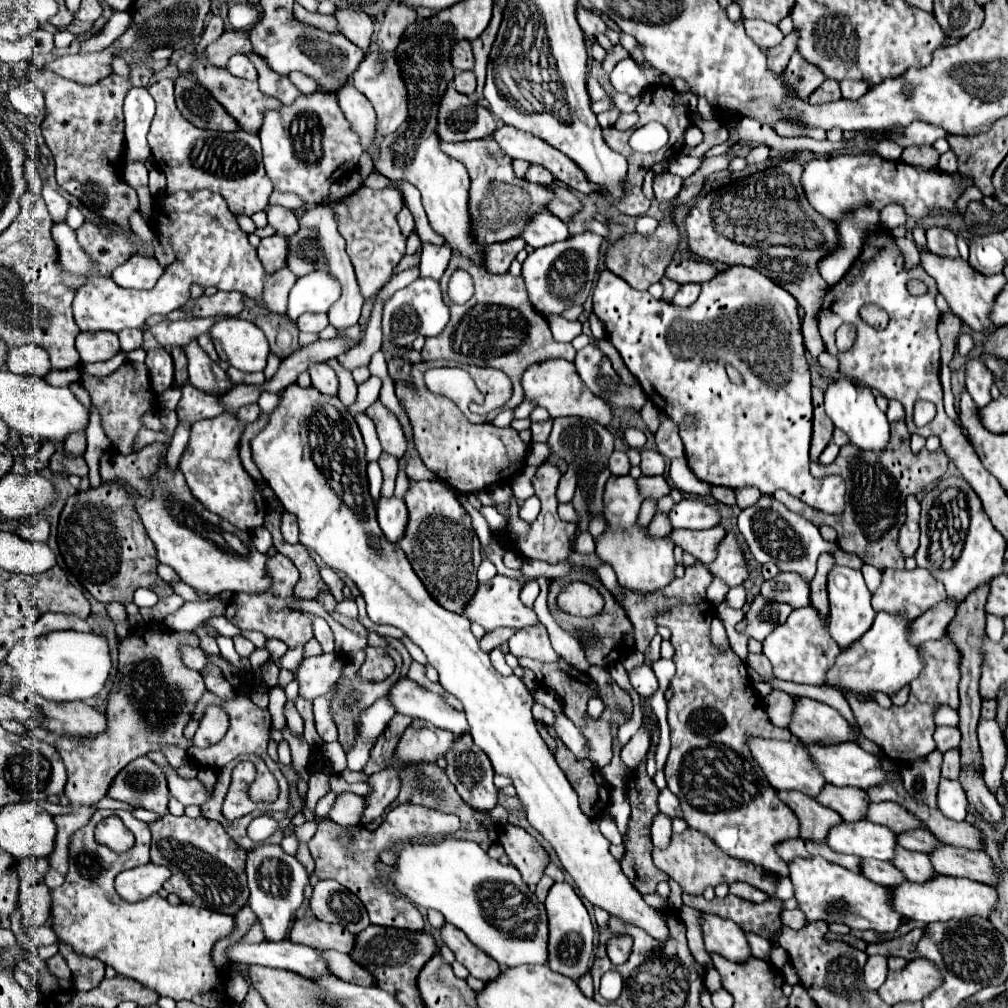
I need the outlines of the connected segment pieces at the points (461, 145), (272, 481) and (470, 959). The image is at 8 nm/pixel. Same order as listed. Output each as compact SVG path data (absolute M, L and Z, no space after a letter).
M492 138L470 140L470 142L442 142L442 150L448 156L460 160L470 174L470 220L478 244L506 242L520 234L526 222L514 222L516 218L530 220L550 202L550 188L532 184L524 178L516 178L512 170L512 158L498 148L498 142Z
M290 384L278 408L270 414L268 426L252 440L252 458L260 468L266 484L274 490L278 500L284 504L286 512L294 514L300 524L300 544L308 550L314 550L332 570L346 574L360 590L366 600L368 618L374 624L390 624L400 628L428 658L428 664L436 668L440 676L440 684L446 692L456 696L466 712L470 734L474 742L488 754L492 760L494 772L512 778L512 784L518 792L522 808L526 812L528 822L544 836L544 840L556 850L564 870L572 876L582 896L588 898L594 906L604 908L608 914L618 916L634 926L640 926L650 936L660 942L668 938L668 926L664 918L650 908L640 892L630 884L626 874L622 872L618 860L608 852L610 842L598 830L596 820L590 820L578 806L578 796L566 780L564 772L558 768L552 752L536 730L536 722L532 718L532 694L526 690L520 678L504 678L494 670L486 652L480 650L478 640L470 632L470 622L464 616L444 610L424 588L420 578L414 574L408 558L398 548L398 544L390 544L376 520L376 510L368 494L368 478L366 478L366 458L362 434L354 416L342 406L338 398L322 396L314 386L302 388L298 384Z
M446 924L440 930L440 936L442 936L442 942L456 954L456 960L460 960L460 964L464 964L472 976L476 976L484 982L490 982L502 974L498 962L492 960L490 956L486 956L480 948L476 948L466 938L466 934L462 930L458 930L456 926Z

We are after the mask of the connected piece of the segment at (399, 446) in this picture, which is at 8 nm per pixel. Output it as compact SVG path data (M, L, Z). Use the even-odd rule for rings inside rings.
M380 400L370 404L366 408L366 414L376 424L376 432L382 442L382 450L396 458L402 458L406 452L406 438L404 438L404 430L402 430L402 424L398 422L398 418Z

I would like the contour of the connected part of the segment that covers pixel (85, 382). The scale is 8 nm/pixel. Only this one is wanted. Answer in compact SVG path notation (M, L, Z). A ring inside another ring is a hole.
M126 362L116 372L108 374L108 376L84 374L82 376L82 386L90 392L92 404L98 406L98 410L102 414L102 428L112 442L112 450L116 450L120 454L134 452L132 444L134 444L134 438L136 438L138 430L142 428L140 416L150 408L150 398L154 398L154 390L150 386L146 364Z

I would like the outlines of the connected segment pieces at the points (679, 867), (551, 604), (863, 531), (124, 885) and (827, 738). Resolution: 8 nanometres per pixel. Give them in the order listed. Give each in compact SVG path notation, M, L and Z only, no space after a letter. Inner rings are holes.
M686 828L682 834L674 834L672 842L666 850L654 848L652 858L654 858L654 864L662 872L666 872L672 880L676 880L680 884L684 894L702 894L708 886L714 888L718 884L746 882L746 884L766 892L768 896L774 896L778 880L780 880L776 874L772 874L772 872L768 872L760 866L754 866L750 862L742 862L742 860L736 860L736 858L728 856L706 834L702 834L698 830L692 830L692 828Z
M572 571L567 578L555 578L550 580L548 607L550 612L554 614L554 618L558 620L558 624L560 624L560 626L562 626L565 630L568 630L572 636L576 636L576 630L582 630L582 628L584 628L584 630L590 630L592 634L596 634L596 636L600 638L594 646L582 644L582 648L584 648L584 654L586 654L586 658L590 660L590 664L596 664L596 666L604 666L604 668L606 668L606 666L610 666L612 662L618 662L618 660L622 660L626 654L634 652L634 630L632 630L632 624L630 624L630 620L628 620L628 616L626 616L624 608L622 608L622 606L618 606L618 602L616 602L614 596L612 596L612 594L604 588L600 580L592 579L599 578L594 573L585 574L582 572ZM572 581L586 582L602 594L602 598L604 598L604 610L602 610L598 616L592 616L592 618L578 618L578 616L570 616L570 614L564 614L562 610L558 610L556 598L561 589Z
M892 422L890 426L890 444L882 452L858 452L854 444L844 444L840 448L838 458L822 466L818 462L810 464L810 472L814 476L830 476L838 474L846 480L846 508L838 516L830 516L818 510L812 510L808 504L802 504L798 498L790 494L776 494L774 498L786 504L790 510L800 512L804 518L814 520L818 526L828 524L838 532L838 546L846 552L852 552L878 570L886 568L904 568L904 556L898 552L898 532L906 520L906 498L910 494L918 494L924 486L938 480L948 468L946 454L938 448L936 452L928 452L926 448L920 454L912 454L910 450L910 432L906 424Z
M156 864L136 866L116 876L116 892L126 902L140 902L156 894L162 884L170 878L170 870Z
M810 698L796 702L788 728L804 744L838 746L844 742L856 742L854 728L838 710Z

